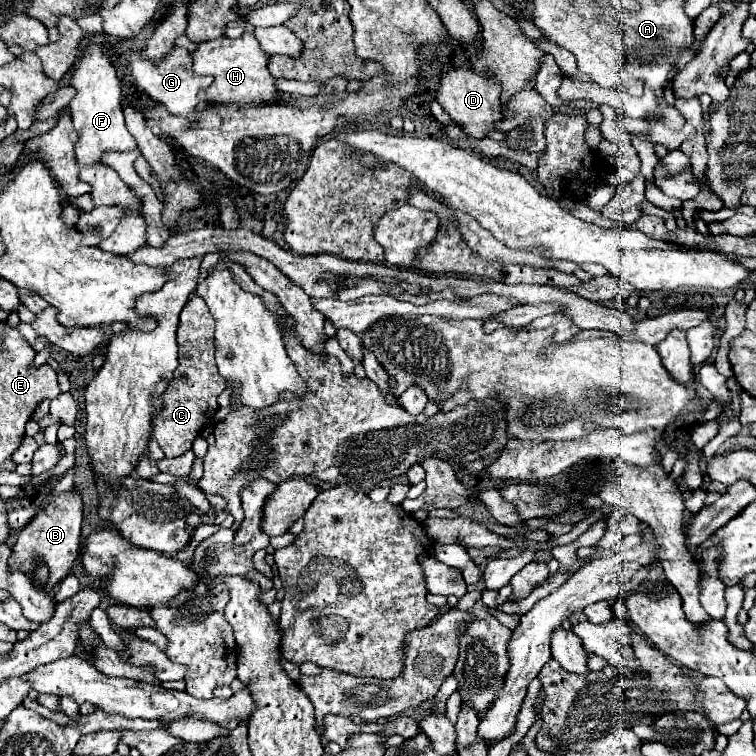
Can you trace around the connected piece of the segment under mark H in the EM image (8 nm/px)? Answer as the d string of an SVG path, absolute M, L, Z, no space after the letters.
M247 24L241 38L213 38L209 42L199 42L197 50L191 52L193 72L201 76L213 76L213 84L201 90L201 102L205 104L235 104L235 106L261 106L279 100L273 76L267 70L265 52L259 48L253 36L253 26Z

